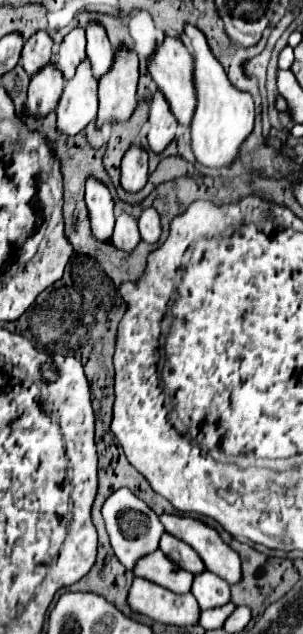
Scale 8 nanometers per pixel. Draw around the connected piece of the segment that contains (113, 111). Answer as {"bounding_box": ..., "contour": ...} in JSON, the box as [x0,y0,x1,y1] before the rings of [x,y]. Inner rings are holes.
{"bounding_box":[98,44,138,124],"contour":[[[124,44],[114,50],[112,70],[100,78],[98,124],[124,122],[136,108],[138,56]]]}

